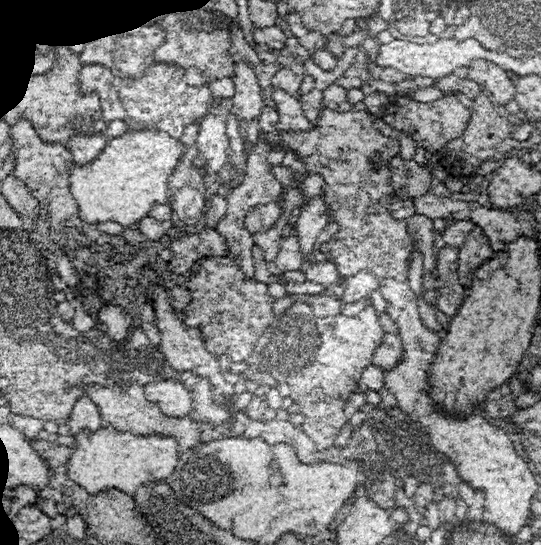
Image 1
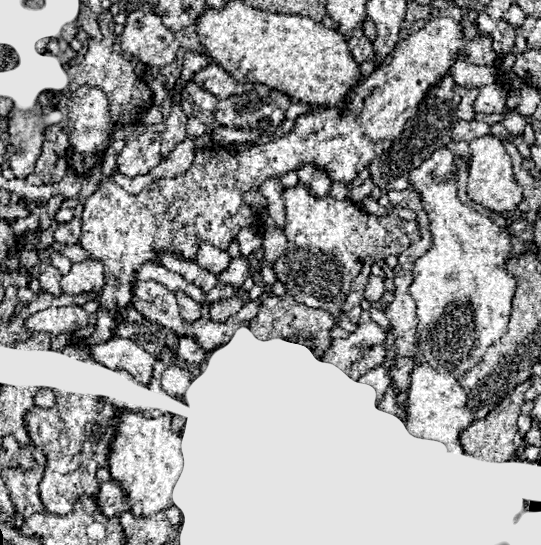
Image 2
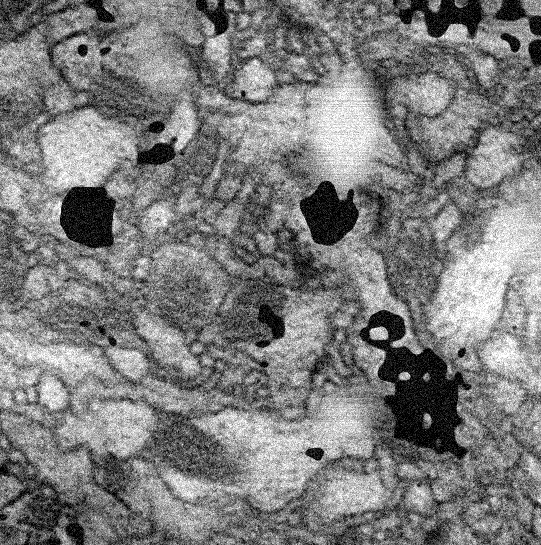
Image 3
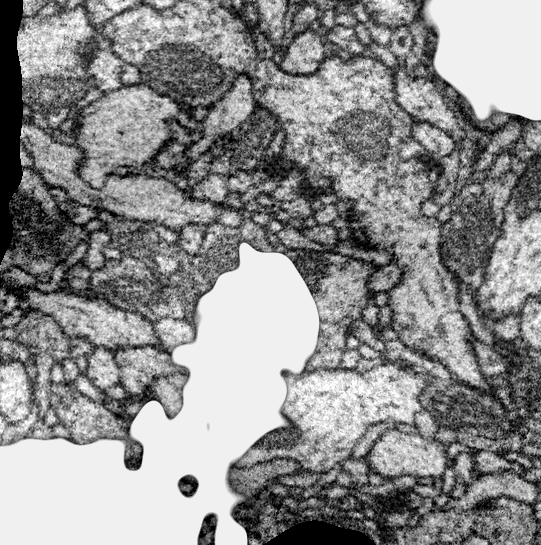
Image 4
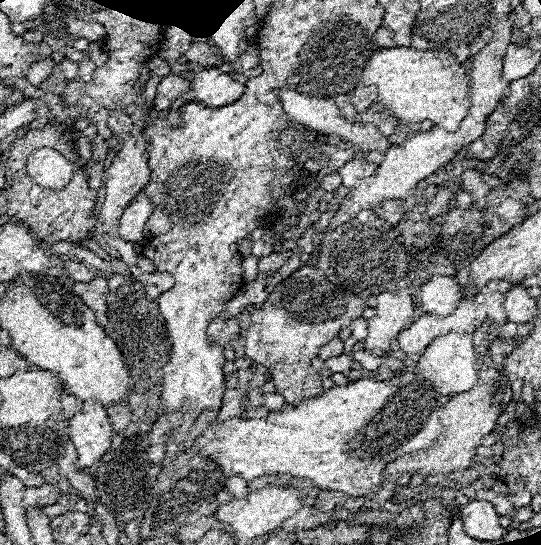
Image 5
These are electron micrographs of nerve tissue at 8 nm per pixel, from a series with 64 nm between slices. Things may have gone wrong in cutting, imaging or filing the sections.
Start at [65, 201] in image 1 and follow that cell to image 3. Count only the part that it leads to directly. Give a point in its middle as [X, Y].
[22, 146]

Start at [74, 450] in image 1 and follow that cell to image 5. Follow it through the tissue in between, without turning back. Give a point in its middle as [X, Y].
[449, 363]

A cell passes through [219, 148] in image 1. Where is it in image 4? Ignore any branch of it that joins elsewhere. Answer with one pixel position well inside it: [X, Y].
[235, 107]

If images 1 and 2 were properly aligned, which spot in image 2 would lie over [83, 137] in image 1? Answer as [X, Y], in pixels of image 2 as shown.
[111, 502]

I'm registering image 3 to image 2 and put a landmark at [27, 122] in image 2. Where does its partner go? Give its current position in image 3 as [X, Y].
[416, 33]

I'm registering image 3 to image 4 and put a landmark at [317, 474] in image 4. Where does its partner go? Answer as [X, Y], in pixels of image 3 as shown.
[266, 514]

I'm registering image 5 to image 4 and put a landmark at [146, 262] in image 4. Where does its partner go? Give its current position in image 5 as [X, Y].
[439, 218]

